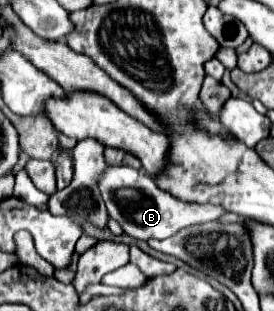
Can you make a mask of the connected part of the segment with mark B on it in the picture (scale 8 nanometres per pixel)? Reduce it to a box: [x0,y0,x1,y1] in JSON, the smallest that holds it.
[98,165,226,241]

